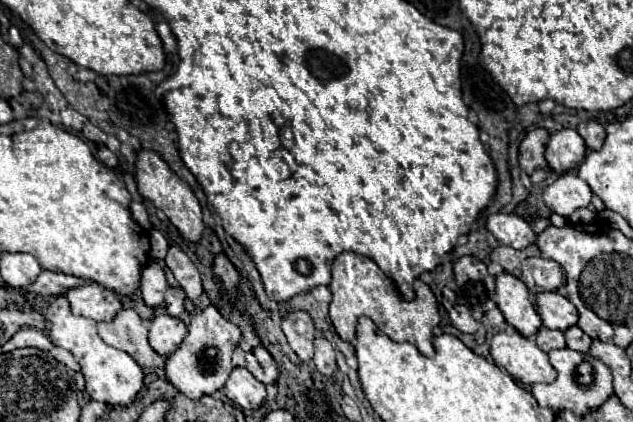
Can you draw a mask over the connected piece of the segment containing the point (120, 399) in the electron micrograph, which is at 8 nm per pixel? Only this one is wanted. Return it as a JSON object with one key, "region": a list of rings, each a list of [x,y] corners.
{"region":[[[64,295],[52,299],[44,317],[48,321],[50,341],[62,349],[68,349],[72,353],[72,357],[78,361],[78,365],[84,373],[84,379],[86,379],[86,393],[94,401],[102,401],[108,405],[128,405],[136,399],[136,395],[144,387],[144,373],[142,373],[140,365],[126,351],[106,345],[100,339],[100,335],[96,333],[98,327],[92,319],[74,315],[70,311],[70,303]]]}

